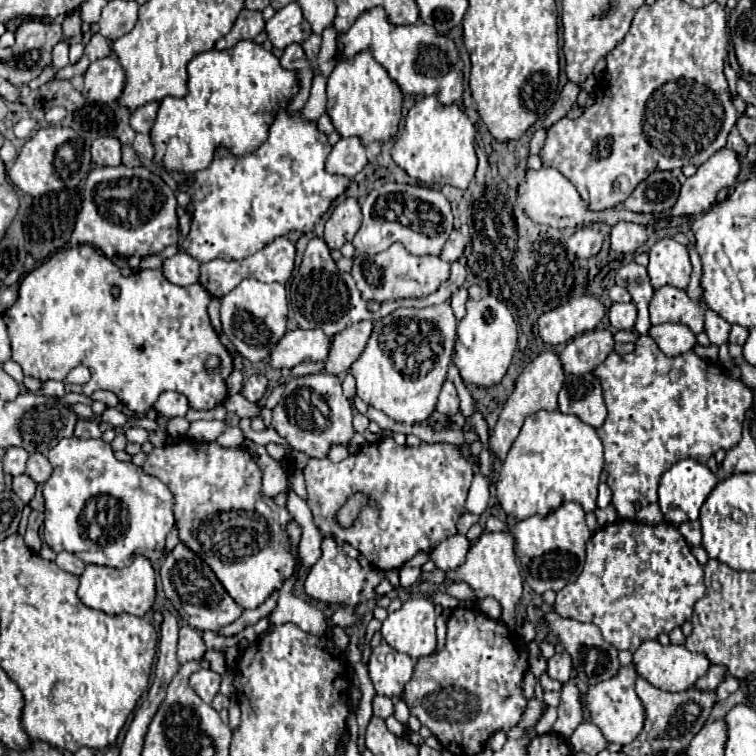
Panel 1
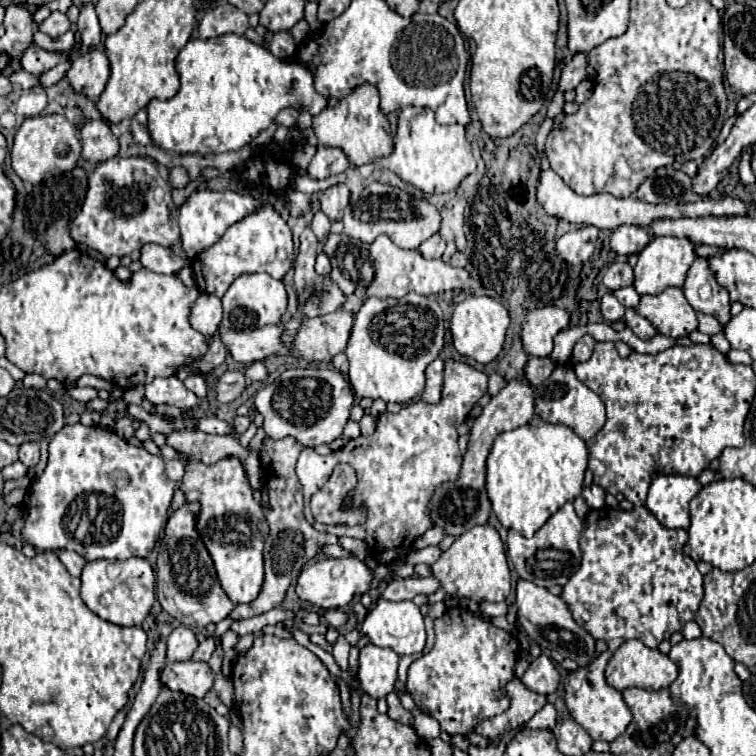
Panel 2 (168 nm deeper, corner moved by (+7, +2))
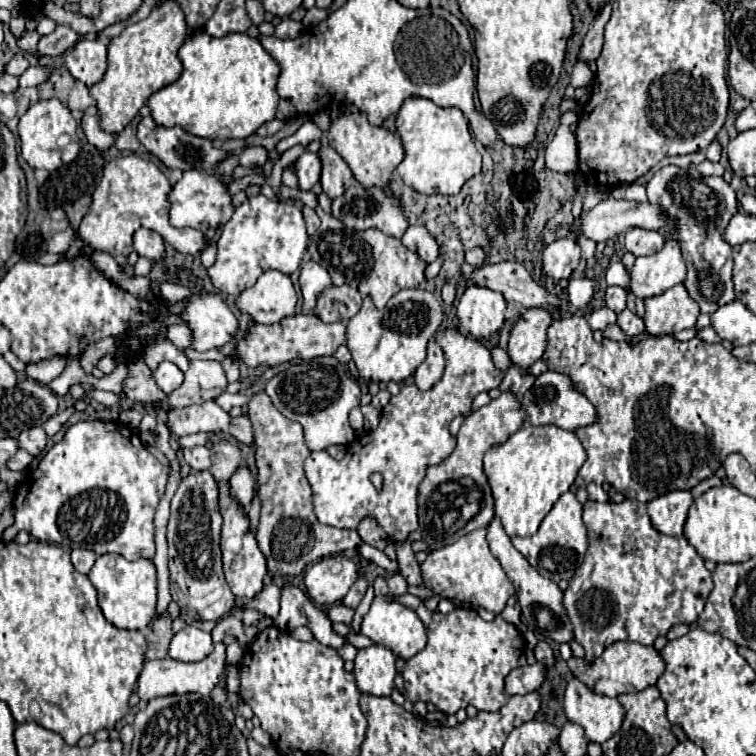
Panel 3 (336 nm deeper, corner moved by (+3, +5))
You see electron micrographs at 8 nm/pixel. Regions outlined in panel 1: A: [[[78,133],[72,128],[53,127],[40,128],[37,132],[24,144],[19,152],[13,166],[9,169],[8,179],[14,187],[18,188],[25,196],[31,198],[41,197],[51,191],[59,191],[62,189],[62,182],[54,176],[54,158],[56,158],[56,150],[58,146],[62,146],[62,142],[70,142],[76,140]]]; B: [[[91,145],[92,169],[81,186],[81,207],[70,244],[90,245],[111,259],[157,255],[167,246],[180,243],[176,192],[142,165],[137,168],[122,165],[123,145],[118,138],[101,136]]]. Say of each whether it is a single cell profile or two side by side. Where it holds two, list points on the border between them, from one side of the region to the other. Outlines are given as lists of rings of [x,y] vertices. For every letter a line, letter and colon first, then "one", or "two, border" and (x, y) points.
A: one
B: two, border (120, 162), (114, 166), (92, 166)

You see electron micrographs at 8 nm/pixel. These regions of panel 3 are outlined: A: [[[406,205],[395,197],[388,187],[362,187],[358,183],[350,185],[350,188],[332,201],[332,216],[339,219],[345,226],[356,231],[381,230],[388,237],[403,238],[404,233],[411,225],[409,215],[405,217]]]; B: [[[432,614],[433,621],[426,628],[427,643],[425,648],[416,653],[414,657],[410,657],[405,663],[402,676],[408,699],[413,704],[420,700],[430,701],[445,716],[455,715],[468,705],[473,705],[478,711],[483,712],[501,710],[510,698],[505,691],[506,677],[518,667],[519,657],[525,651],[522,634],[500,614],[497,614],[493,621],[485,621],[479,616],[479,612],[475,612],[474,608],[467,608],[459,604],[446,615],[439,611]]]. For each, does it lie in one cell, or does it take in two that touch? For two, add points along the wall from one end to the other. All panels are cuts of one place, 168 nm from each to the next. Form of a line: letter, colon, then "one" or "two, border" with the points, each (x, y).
A: one
B: one

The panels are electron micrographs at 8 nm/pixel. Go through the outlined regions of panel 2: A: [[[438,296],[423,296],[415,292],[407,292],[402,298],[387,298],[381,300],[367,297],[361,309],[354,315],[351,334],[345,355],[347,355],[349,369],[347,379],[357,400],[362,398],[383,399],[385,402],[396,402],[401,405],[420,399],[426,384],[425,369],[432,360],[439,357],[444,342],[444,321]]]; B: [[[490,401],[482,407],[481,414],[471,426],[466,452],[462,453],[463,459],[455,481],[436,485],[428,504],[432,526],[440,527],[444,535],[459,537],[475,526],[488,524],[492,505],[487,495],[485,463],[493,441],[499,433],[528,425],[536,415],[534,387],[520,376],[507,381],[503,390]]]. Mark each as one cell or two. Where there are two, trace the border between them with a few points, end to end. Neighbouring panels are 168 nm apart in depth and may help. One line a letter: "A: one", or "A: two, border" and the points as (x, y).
A: one
B: one

